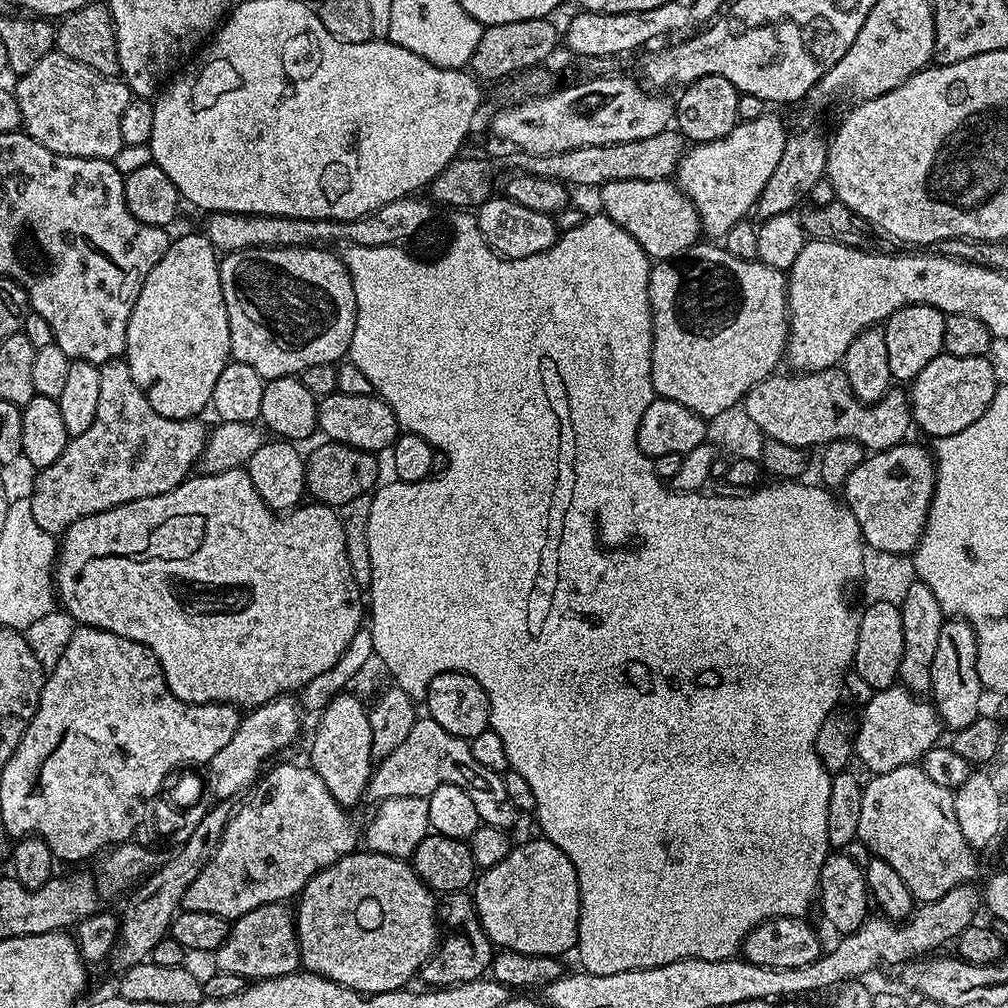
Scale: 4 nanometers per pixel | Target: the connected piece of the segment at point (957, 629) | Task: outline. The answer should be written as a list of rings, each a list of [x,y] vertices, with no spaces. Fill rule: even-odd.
[[[959,618],[945,619],[942,634],[934,653],[934,666],[930,666],[931,703],[935,704],[945,729],[955,730],[970,726],[981,715],[980,696],[985,695],[978,678],[978,646],[974,630]]]

